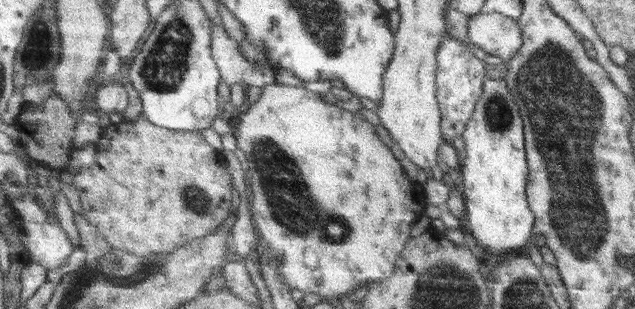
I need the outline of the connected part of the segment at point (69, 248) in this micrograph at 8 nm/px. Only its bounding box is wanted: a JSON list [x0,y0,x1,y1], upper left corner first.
[20,221,74,271]

